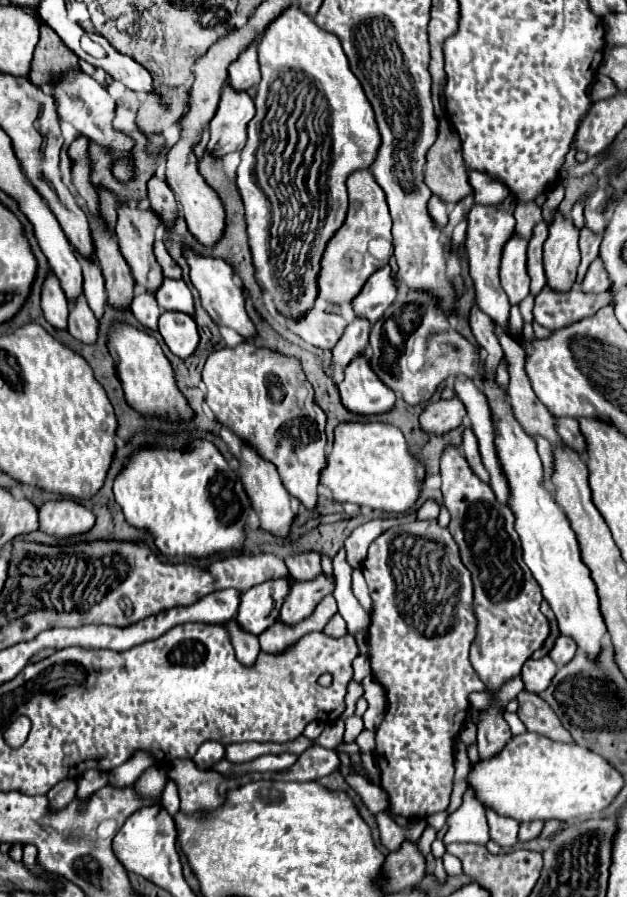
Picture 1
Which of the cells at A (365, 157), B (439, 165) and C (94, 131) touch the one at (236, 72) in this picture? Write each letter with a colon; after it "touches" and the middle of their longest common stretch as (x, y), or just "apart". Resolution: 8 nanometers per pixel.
A: touches (259, 63)
B: apart
C: apart

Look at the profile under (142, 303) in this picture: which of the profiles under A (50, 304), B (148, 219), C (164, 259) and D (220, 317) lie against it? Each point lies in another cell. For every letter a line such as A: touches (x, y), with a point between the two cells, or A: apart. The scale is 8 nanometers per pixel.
A: apart
B: touches (146, 290)
C: apart
D: apart

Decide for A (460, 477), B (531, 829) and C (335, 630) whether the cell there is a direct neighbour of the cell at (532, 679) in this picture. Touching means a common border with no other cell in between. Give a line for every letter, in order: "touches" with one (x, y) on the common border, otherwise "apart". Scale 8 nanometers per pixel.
A: touches (523, 664)
B: apart
C: apart

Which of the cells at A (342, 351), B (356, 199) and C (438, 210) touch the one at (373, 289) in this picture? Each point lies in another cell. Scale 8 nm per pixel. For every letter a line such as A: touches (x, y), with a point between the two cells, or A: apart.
A: touches (364, 318)
B: touches (378, 269)
C: apart

